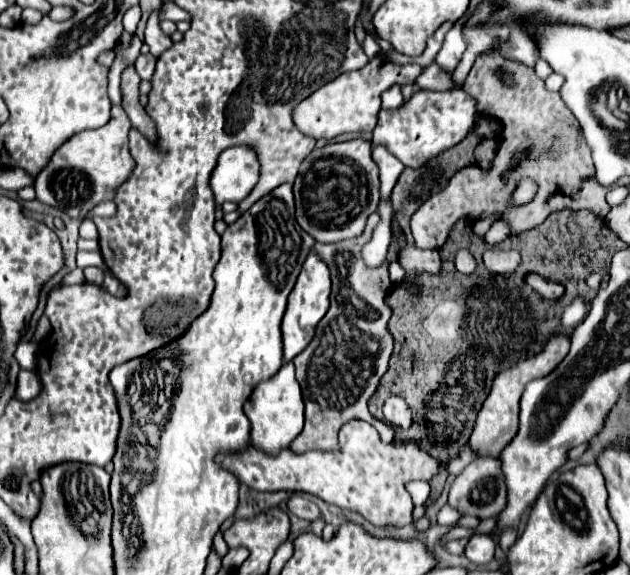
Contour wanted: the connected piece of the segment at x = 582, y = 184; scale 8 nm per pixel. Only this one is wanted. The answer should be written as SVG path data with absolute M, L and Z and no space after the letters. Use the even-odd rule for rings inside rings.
M500 53L482 55L474 61L464 91L476 97L480 115L498 119L502 123L504 129L500 149L488 173L482 173L476 165L460 169L442 193L432 195L420 207L412 221L412 231L422 249L440 249L446 243L454 223L466 215L484 219L496 211L504 211L504 219L510 221L514 235L538 227L550 213L566 207L588 209L602 217L602 199L608 187L596 183L590 147L582 135L582 129L574 121L574 115L566 109L560 95L548 91L532 67L520 61L510 61ZM498 67L514 75L516 87L502 85L502 81L494 75ZM522 177L532 177L538 183L538 197L524 207L510 207L510 195Z

